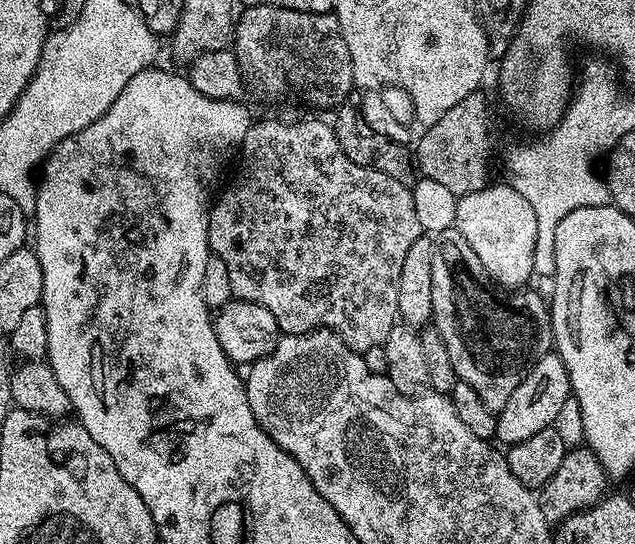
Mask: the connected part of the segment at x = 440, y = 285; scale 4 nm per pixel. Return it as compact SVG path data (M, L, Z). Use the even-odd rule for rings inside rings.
M455 229L440 232L431 261L431 323L447 344L447 353L451 356L451 365L455 365L458 380L471 385L475 393L479 393L483 405L487 405L487 409L495 413L501 411L503 405L507 405L511 393L519 389L519 381L523 381L523 377L527 377L533 366L555 347L550 304L546 296L544 299L539 292L529 290L498 287L487 269L483 269L483 261L479 261L475 249L467 245L467 237L463 237Z

